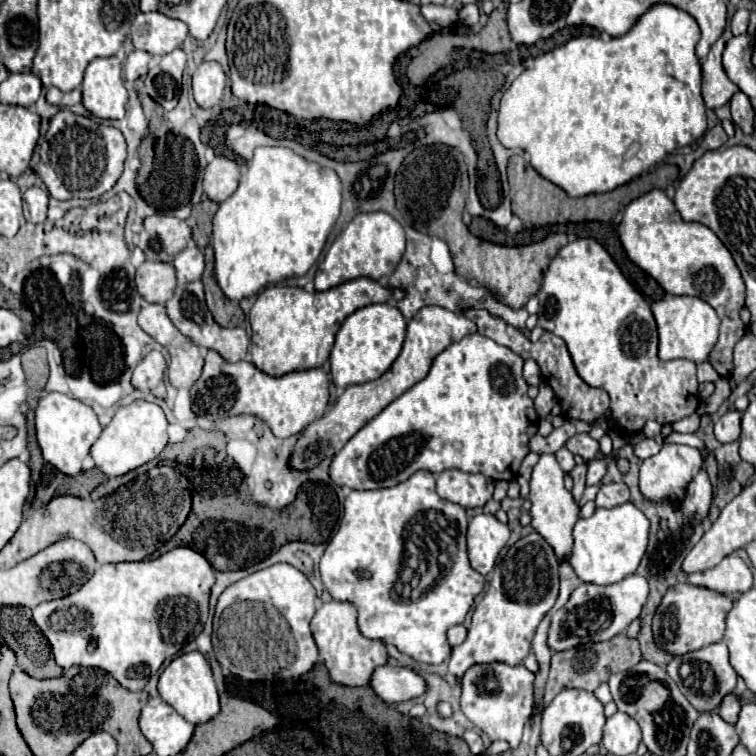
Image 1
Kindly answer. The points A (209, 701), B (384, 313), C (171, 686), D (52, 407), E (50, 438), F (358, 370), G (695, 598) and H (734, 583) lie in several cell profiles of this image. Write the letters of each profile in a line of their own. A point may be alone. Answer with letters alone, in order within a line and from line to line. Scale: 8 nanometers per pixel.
A C
B F
D E
G
H

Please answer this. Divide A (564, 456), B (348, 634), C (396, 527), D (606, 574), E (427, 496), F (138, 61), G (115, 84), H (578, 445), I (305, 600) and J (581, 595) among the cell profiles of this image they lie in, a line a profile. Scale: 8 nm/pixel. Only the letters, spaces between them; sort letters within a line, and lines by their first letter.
A
B
C E
D
F
G
H
I
J

